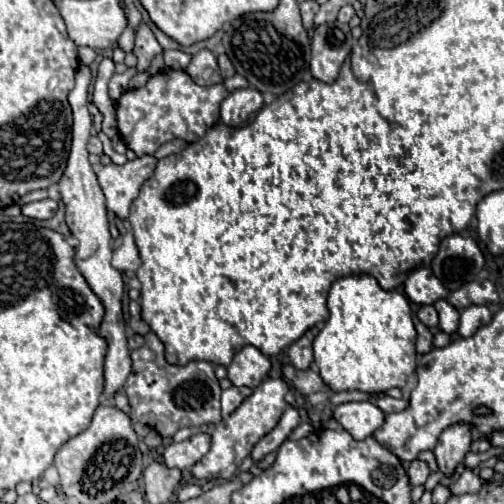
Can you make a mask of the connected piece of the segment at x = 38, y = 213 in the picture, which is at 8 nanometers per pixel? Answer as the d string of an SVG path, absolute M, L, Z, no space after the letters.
M50 198L22 206L22 214L28 216L28 218L34 218L34 220L48 220L56 214L56 210L58 210L58 204Z

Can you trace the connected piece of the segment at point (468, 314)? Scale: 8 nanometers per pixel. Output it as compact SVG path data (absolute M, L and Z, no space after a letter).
M486 305L468 306L460 312L458 334L460 336L472 336L476 330L486 326L490 320L492 320L492 312L486 308Z

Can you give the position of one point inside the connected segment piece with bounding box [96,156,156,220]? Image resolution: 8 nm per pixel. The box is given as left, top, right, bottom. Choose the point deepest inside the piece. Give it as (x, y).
(120, 184)

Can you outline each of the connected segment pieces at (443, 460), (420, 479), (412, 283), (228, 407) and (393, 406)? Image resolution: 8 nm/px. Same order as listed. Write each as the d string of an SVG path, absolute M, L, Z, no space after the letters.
M458 422L458 424L448 426L440 434L438 444L434 448L440 472L450 476L454 472L454 468L464 460L466 452L470 450L470 444L472 444L472 432L474 432L472 424Z
M414 460L408 468L408 476L410 476L410 484L412 486L418 486L418 484L424 484L430 476L430 468L424 460Z
M416 268L408 274L404 282L406 296L416 304L434 304L440 298L446 298L448 292L442 282L432 274L430 268Z
M230 386L228 390L222 390L222 416L228 418L240 404L244 398L248 398L252 394L250 388L236 388L236 386Z
M382 396L380 400L376 400L376 406L378 406L380 410L384 410L384 414L392 414L392 412L406 410L406 408L408 408L408 400L406 400L406 398L396 400L396 398L390 398L390 396Z

